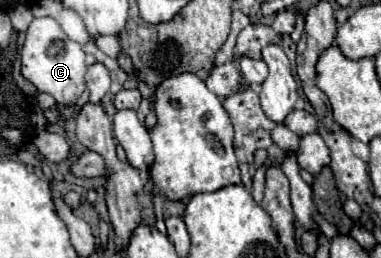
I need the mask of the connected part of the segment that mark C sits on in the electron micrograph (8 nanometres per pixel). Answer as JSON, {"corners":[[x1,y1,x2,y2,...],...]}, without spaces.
{"corners":[[36,17,28,25,26,41,22,47,22,75,40,91,50,93,58,103,74,103,86,89,84,85,84,49,80,43,68,39,68,35,58,27,52,17]]}

